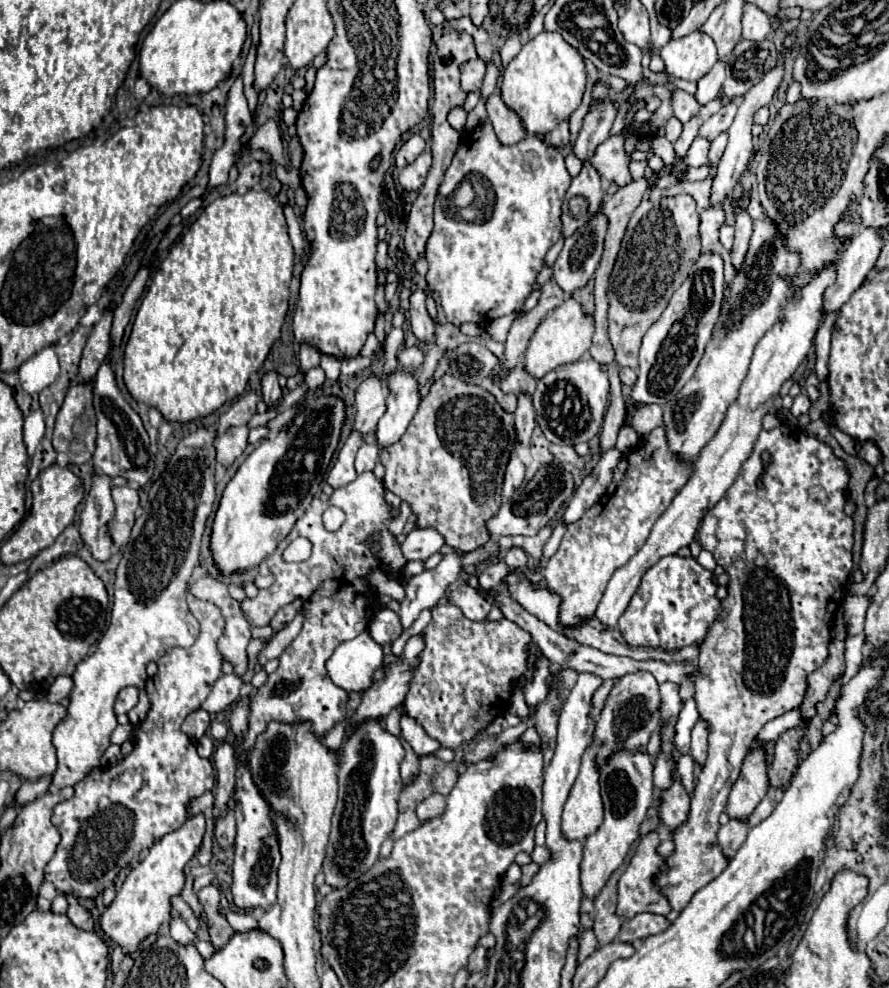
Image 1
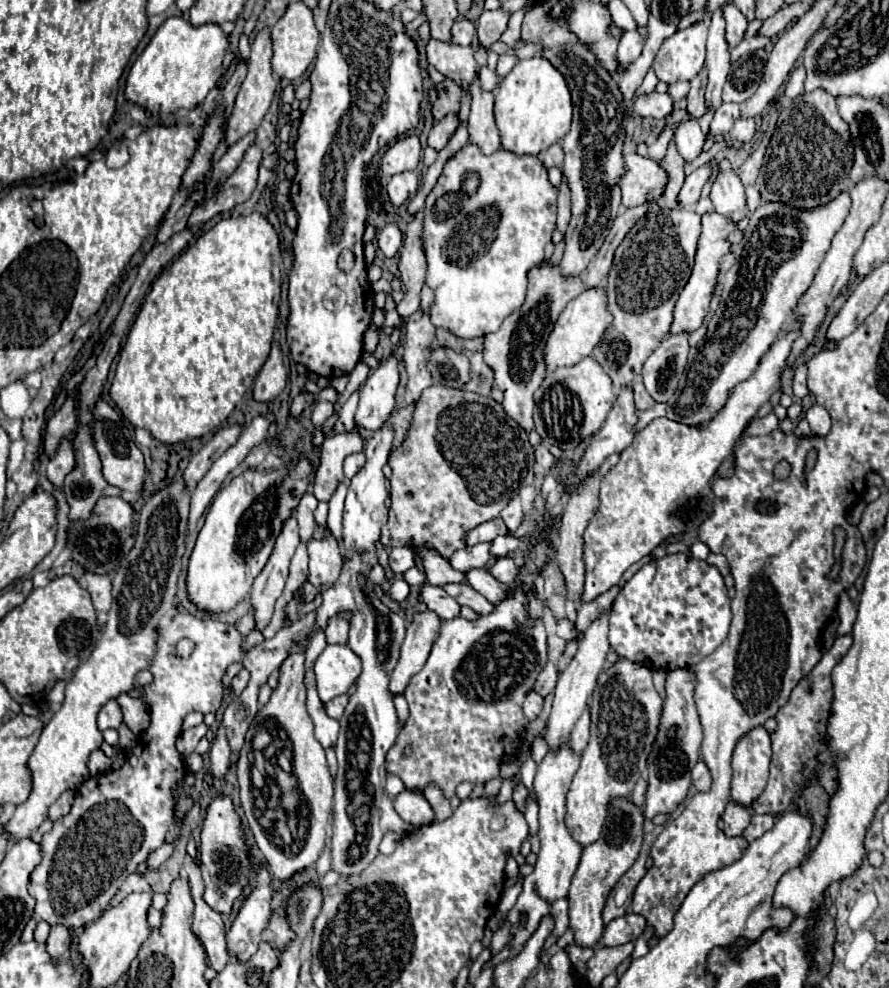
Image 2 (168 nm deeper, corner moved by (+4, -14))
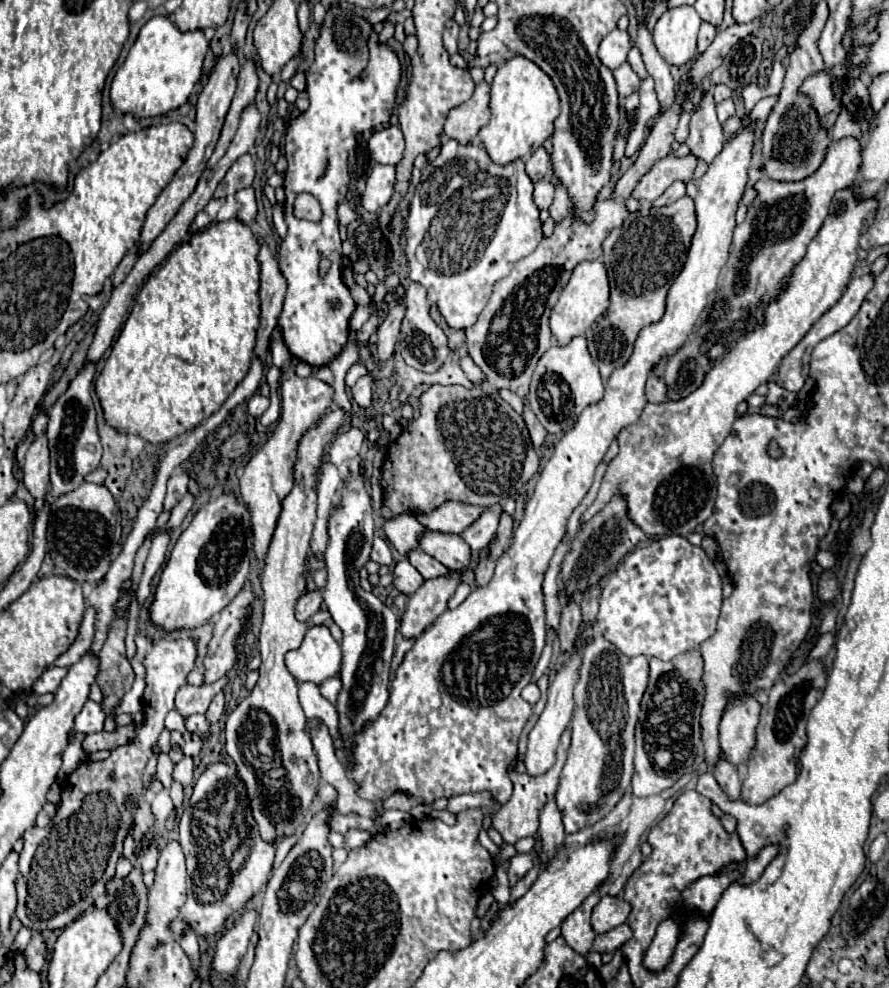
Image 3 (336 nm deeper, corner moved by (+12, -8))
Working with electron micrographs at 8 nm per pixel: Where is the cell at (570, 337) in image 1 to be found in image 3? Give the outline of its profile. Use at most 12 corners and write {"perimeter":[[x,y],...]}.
{"perimeter":[[599,260],[579,262],[551,312],[559,344],[609,308]]}

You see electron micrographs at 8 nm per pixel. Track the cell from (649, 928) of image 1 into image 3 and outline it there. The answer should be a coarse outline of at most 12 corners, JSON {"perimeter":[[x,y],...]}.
{"perimeter":[[601,896],[591,926],[597,934],[623,924],[631,906],[617,896]]}

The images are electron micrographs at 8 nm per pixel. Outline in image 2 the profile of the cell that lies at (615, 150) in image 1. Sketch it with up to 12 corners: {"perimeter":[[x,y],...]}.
{"perimeter":[[625,154],[619,178],[625,208],[657,200],[667,172],[639,154]]}

